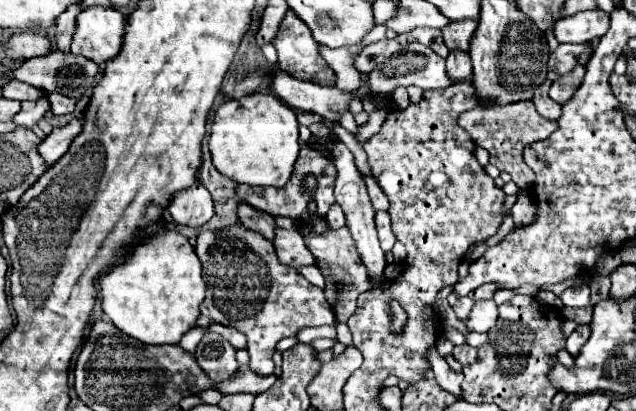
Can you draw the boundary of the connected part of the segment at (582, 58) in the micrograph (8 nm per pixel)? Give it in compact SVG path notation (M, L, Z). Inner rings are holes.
M559 44L557 50L553 50L551 56L549 56L549 62L547 62L549 74L547 74L547 78L557 80L561 70L571 72L575 66L585 66L589 62L591 54L593 54L593 48L589 44L585 44L585 46Z

